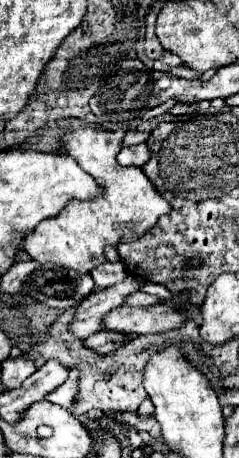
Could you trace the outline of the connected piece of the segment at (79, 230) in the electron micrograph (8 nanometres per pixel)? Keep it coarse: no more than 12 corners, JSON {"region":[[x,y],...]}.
{"region":[[84,127],[60,151],[104,197],[70,201],[24,237],[38,263],[90,273],[172,211],[124,129]]}

